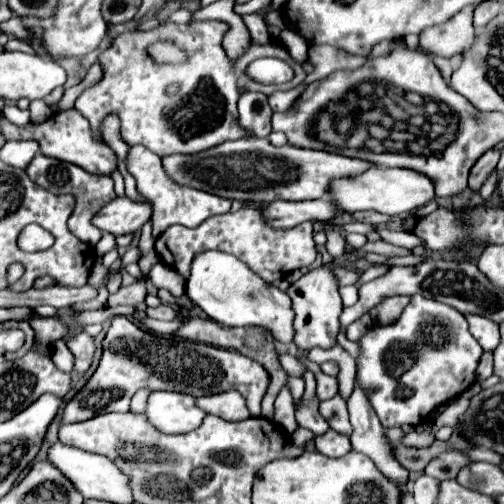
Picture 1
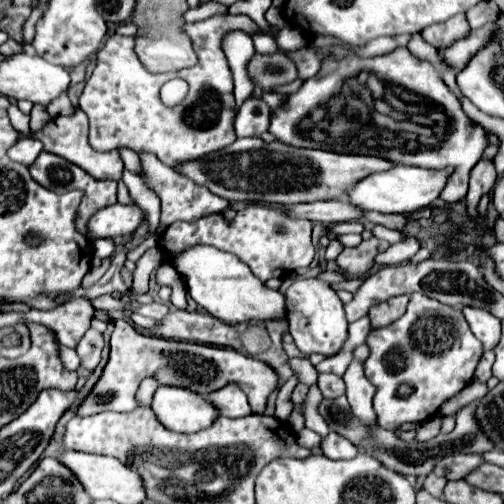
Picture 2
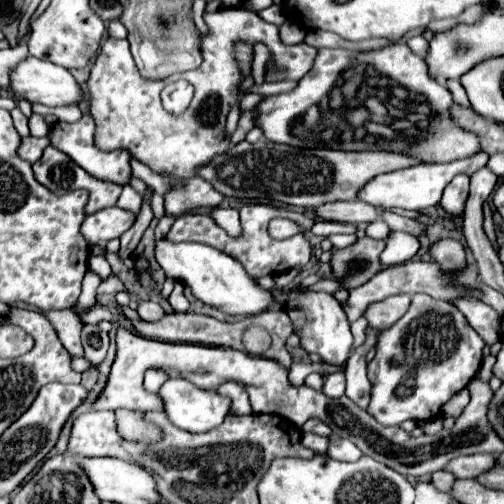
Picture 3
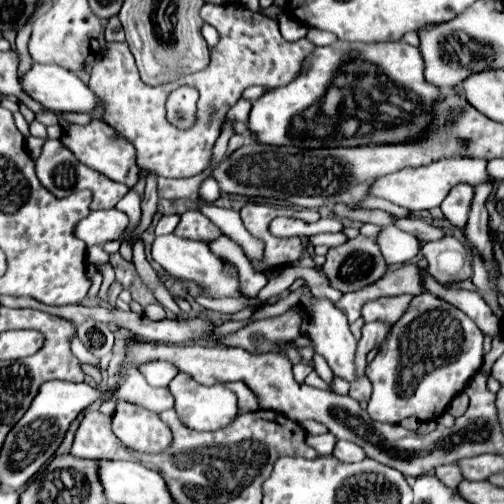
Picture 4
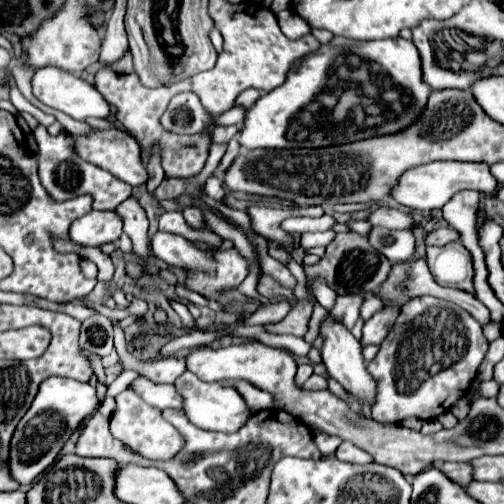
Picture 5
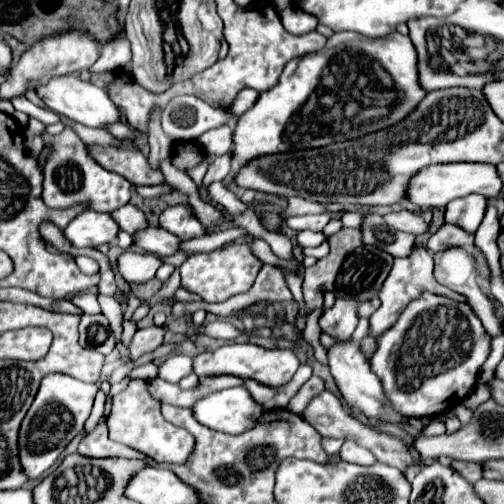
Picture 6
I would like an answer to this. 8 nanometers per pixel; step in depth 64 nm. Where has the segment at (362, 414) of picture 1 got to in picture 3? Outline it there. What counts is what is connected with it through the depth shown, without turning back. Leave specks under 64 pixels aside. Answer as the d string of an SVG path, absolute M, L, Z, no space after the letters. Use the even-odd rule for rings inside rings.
M368 328L366 342L350 356L348 366L346 366L346 396L362 410L368 410L370 390L372 390L372 384L366 376L366 358L364 356L370 348L374 348L376 336L378 336L378 330Z

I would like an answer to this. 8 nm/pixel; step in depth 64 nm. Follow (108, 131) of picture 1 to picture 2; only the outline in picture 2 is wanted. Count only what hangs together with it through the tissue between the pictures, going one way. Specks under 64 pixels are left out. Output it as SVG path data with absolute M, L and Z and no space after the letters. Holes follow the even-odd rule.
M118 148L118 152L120 152L120 158L124 160L124 166L126 166L130 172L138 174L138 172L140 172L140 160L138 160L136 152L132 152L132 150L128 150L128 148Z

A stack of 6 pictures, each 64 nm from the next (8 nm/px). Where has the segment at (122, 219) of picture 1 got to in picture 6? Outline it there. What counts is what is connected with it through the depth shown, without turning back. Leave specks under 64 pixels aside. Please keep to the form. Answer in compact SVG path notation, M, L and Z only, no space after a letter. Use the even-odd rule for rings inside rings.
M96 210L82 212L64 228L64 236L72 242L72 246L78 248L112 244L116 242L118 232L120 226L116 224L116 220L112 220L112 214Z

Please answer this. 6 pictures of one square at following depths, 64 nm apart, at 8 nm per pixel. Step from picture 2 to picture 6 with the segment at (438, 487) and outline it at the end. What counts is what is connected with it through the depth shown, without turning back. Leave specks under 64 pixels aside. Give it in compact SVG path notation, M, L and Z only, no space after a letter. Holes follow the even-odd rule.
M452 460L452 462L450 462L450 466L452 466L452 468L456 468L456 472L460 472L460 476L464 476L470 484L474 484L476 480L480 480L480 478L482 478L482 468L480 468L480 464Z

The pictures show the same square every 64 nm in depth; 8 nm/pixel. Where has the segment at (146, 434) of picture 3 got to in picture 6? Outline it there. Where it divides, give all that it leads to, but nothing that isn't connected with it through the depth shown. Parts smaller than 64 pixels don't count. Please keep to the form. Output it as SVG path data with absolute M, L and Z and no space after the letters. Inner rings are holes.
M132 380L120 394L116 394L112 400L112 410L119 412L128 410L128 414L110 414L108 416L106 424L110 430L110 438L142 452L144 456L152 458L158 464L162 464L162 462L180 464L188 458L188 454L194 448L194 438L188 432L184 432L182 428L164 420L164 416L160 414L160 404L154 398L150 398L144 380Z

